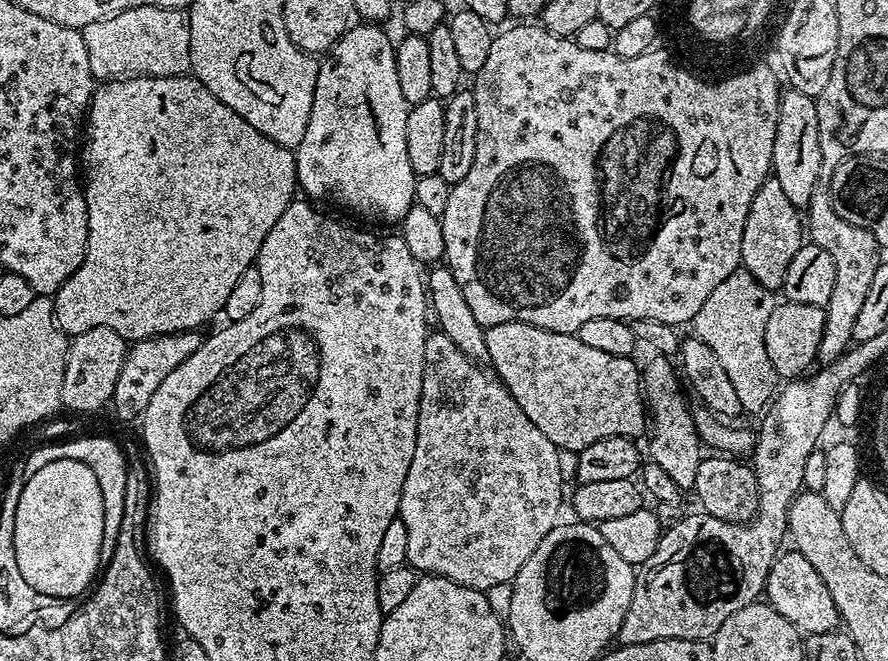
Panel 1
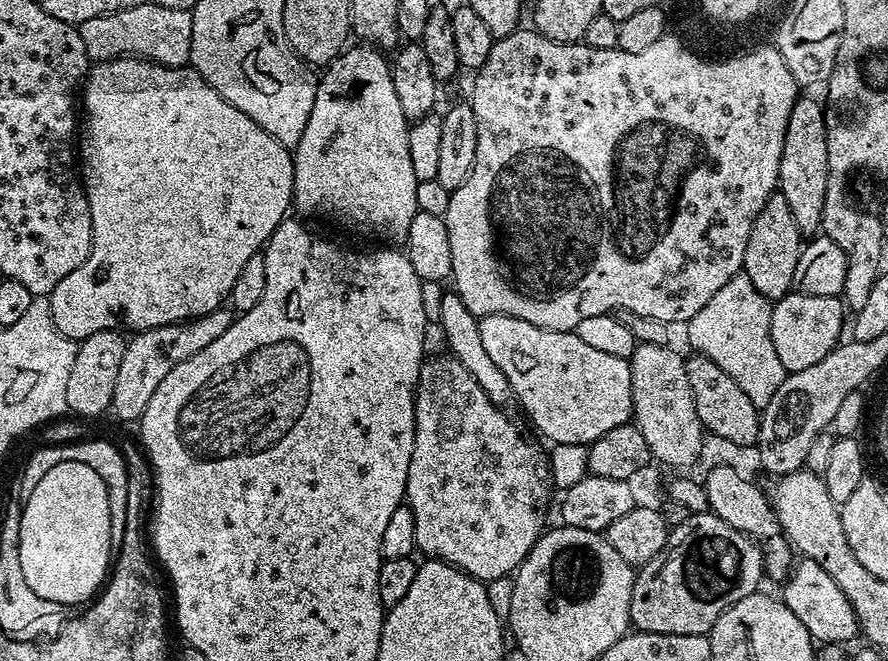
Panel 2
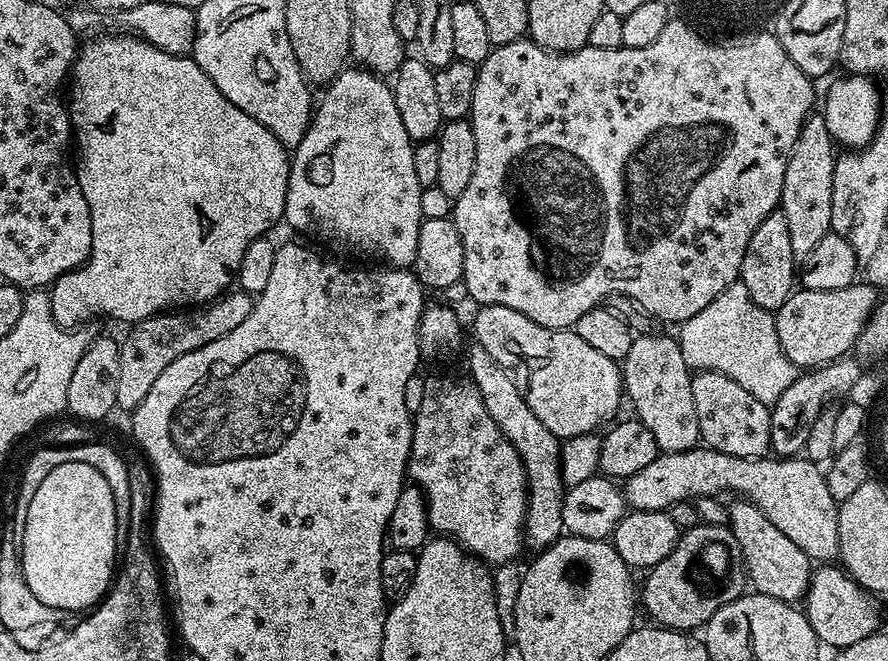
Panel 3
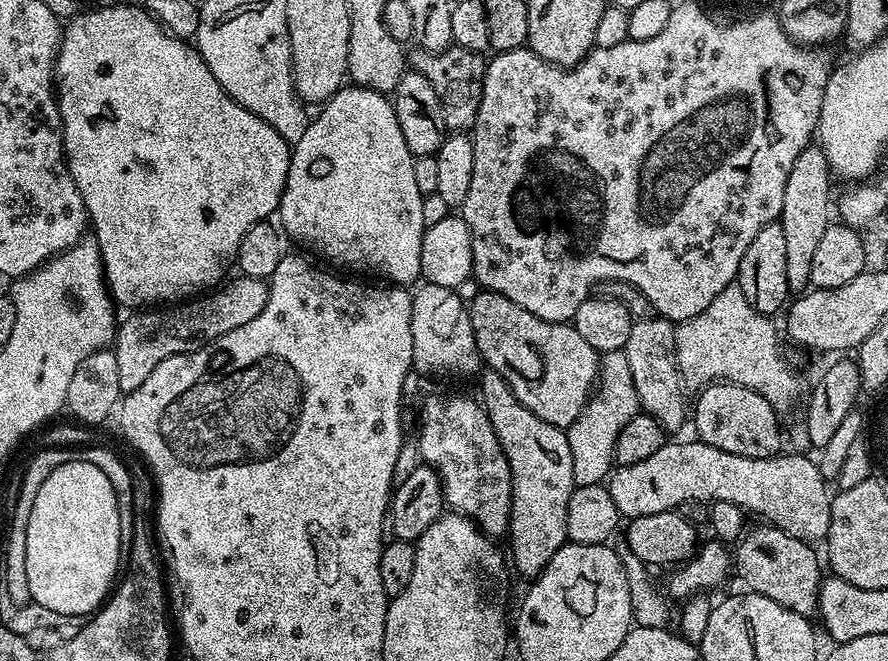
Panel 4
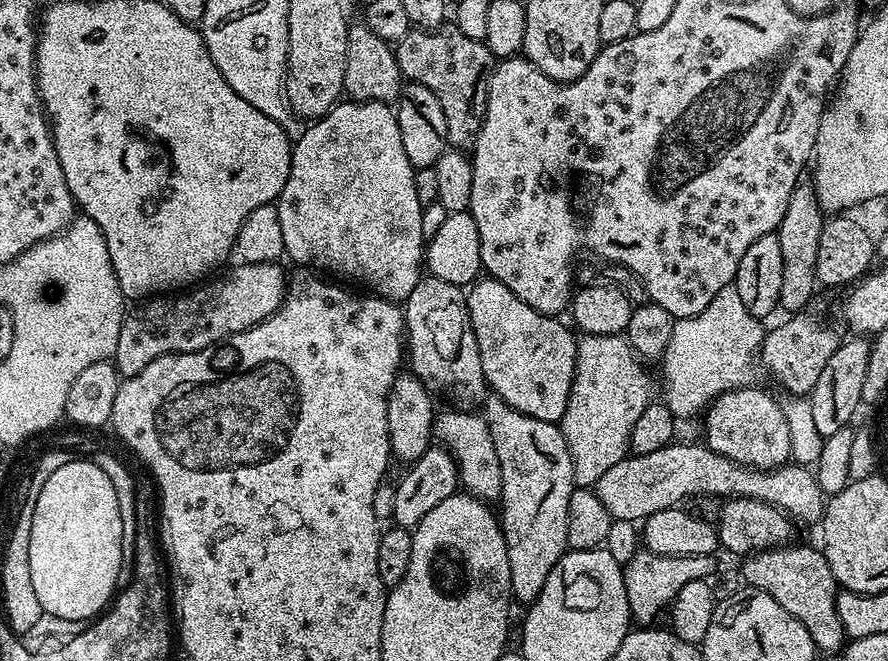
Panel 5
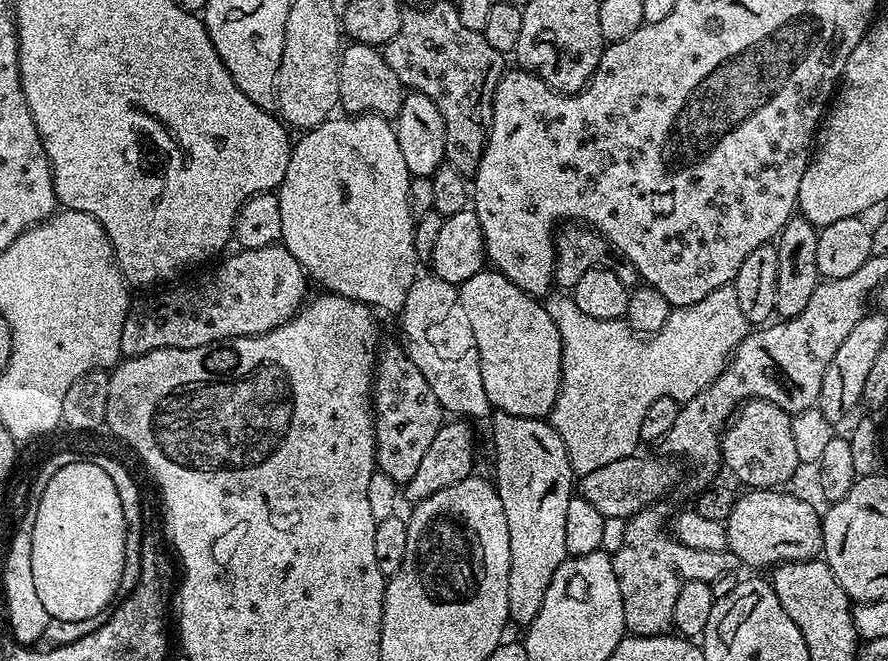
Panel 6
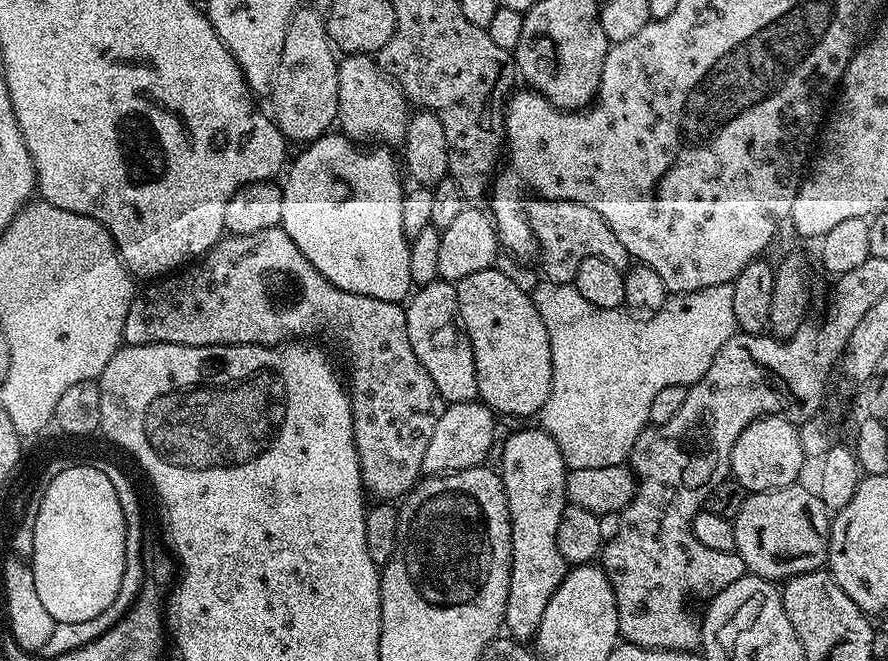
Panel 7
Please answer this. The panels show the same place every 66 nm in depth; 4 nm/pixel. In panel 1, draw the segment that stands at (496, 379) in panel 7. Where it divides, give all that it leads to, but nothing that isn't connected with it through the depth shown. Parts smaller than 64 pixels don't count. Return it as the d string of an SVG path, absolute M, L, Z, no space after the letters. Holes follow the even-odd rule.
M517 320L502 322L485 328L484 337L486 338L488 360L490 364L493 364L491 367L494 369L500 383L508 387L508 393L512 395L514 402L518 402L518 406L522 406L522 414L526 414L526 418L530 418L530 422L534 422L534 426L538 426L538 430L542 430L542 434L546 434L546 438L550 438L550 442L554 442L556 448L566 452L578 453L586 446L590 446L590 442L598 442L602 438L610 438L611 436L631 436L636 438L639 437L638 434L643 428L645 431L646 405L640 386L642 372L638 364L636 368L635 359L627 356L605 354L602 350L594 350L590 346L586 346L586 342L582 342L575 334L570 332L547 332L538 326L530 326Z

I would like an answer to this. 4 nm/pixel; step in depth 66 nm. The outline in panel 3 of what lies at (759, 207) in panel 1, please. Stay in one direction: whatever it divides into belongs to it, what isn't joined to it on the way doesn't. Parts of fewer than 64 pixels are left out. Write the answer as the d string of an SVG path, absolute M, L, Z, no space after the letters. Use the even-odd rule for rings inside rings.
M777 210L765 218L758 230L754 230L754 238L750 238L750 246L746 246L746 254L742 258L739 283L750 290L750 298L755 304L775 313L784 305L786 298L792 296L797 280L798 258L794 250L790 250L790 230L786 227L784 213Z

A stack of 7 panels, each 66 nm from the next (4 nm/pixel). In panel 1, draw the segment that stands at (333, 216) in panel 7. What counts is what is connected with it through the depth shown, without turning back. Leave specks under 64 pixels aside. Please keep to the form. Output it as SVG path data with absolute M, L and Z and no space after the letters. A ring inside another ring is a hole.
M360 22L349 27L338 43L331 48L319 61L314 86L314 102L310 106L310 122L306 126L306 134L302 134L302 142L294 150L296 154L296 183L299 191L313 201L333 200L368 220L385 220L392 226L399 225L400 220L411 210L416 202L416 175L410 166L410 157L406 155L406 118L409 104L402 98L402 90L398 87L398 66L396 65L396 49L394 40L383 32L381 25L376 22Z

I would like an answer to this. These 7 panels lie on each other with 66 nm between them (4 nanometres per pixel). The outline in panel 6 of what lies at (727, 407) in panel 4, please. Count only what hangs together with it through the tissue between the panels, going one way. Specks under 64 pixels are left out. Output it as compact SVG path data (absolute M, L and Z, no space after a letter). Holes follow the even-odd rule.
M745 400L736 409L728 427L720 438L720 459L748 490L779 489L796 471L802 468L798 450L794 446L792 416L786 410L765 400Z

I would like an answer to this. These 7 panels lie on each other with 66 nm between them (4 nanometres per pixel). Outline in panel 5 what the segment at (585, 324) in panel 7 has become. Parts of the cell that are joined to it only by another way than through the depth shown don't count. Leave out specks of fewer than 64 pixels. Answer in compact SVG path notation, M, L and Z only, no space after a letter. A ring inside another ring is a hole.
M735 283L718 290L706 310L673 323L670 342L662 357L666 403L673 416L683 418L703 413L723 392L757 383L758 357L766 335L766 328L760 324L763 324L761 317L746 310ZM623 335L579 337L574 382L564 416L558 422L572 455L572 474L577 485L595 486L610 466L629 455L630 430L653 399L643 366Z

